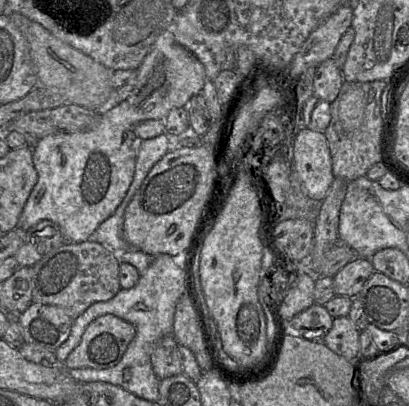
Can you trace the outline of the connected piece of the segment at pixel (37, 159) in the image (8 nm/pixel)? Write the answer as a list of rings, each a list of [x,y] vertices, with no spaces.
[[[172,29],[162,32],[137,69],[133,93],[110,110],[99,111],[97,126],[83,132],[59,131],[38,140],[32,151],[38,180],[25,203],[18,227],[28,231],[37,223],[49,220],[59,227],[67,242],[81,243],[90,240],[98,226],[114,214],[132,183],[138,156],[138,142],[142,141],[134,133],[135,126],[146,120],[164,121],[172,109],[186,108],[190,99],[201,93],[206,80],[204,66],[176,41]]]

